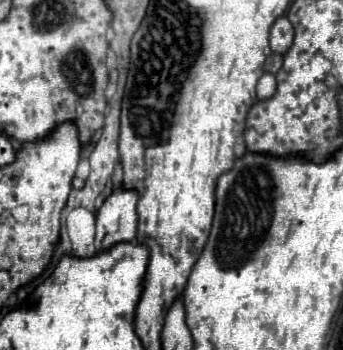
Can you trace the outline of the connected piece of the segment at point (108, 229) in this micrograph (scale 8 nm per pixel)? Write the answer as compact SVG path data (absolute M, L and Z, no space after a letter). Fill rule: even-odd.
M114 191L96 213L96 253L104 253L118 243L132 243L136 239L136 191Z

